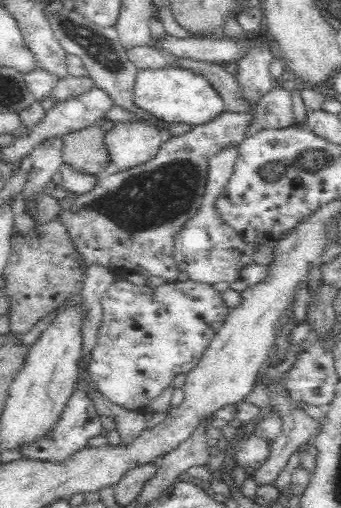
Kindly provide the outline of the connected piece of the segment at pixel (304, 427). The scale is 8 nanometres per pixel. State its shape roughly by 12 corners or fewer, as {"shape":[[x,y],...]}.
{"shape":[[268,385],[282,423],[270,457],[254,473],[273,485],[296,449],[313,441],[320,421],[290,406],[284,389]]}

